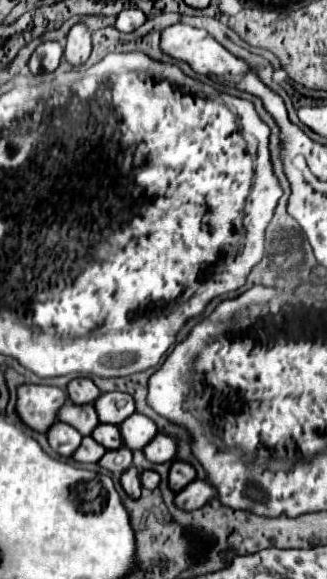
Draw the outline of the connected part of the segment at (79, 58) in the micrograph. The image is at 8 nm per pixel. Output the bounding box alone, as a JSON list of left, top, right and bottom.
[64,23,92,65]

